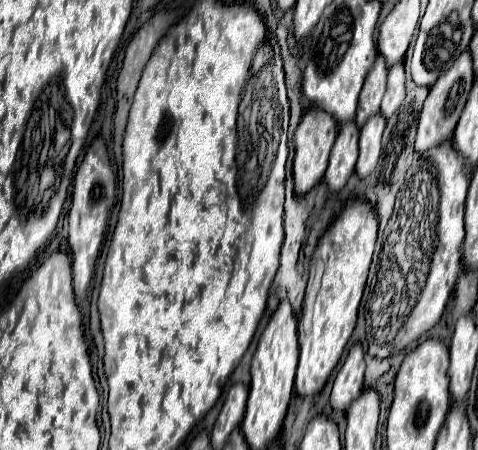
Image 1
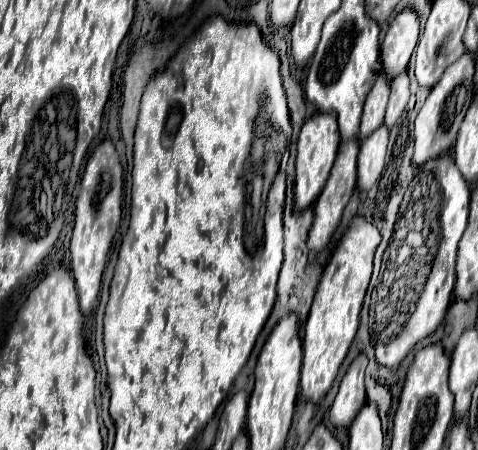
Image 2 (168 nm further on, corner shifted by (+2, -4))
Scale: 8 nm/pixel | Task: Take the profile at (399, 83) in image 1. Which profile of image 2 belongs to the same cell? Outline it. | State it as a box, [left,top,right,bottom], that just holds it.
[385,73,409,129]

